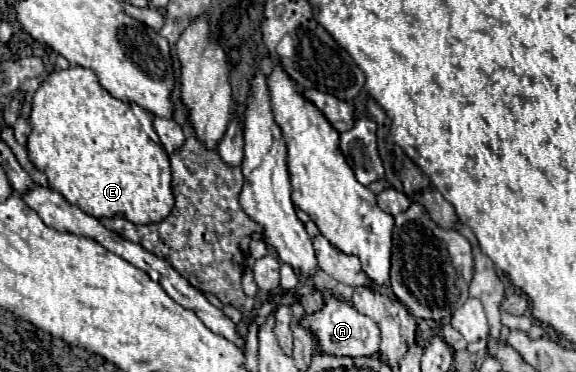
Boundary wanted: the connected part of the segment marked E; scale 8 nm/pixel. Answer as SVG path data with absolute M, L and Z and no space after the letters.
M70 67L66 71L52 71L50 77L42 83L42 87L34 93L34 99L32 99L32 113L30 113L30 125L32 125L32 131L28 135L28 157L30 161L46 173L48 181L50 181L50 187L54 191L58 191L70 205L76 205L78 209L82 209L84 213L88 213L90 217L96 217L96 219L102 219L102 217L124 217L136 225L148 225L148 223L160 223L164 221L172 207L174 207L174 195L172 195L172 187L170 187L170 161L168 161L168 153L164 151L162 144L158 142L158 135L153 129L153 118L149 116L147 111L142 109L135 103L126 101L120 101L116 97L112 97L106 89L100 87L98 83L98 77L90 71L90 69L84 69L84 67Z

